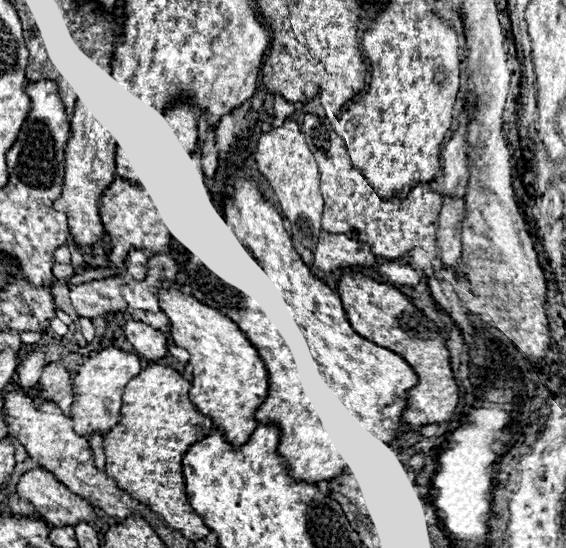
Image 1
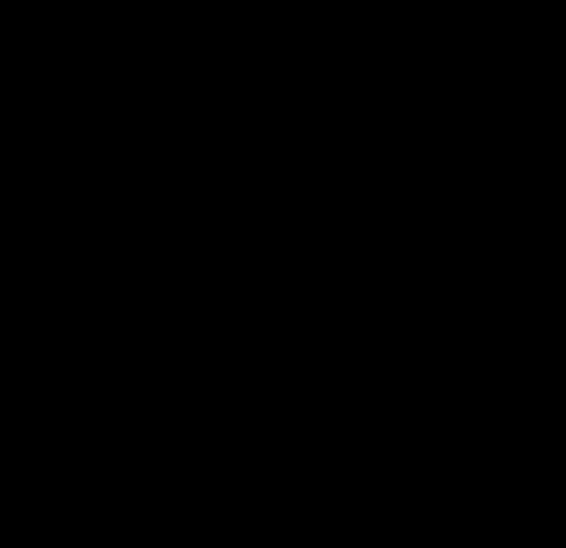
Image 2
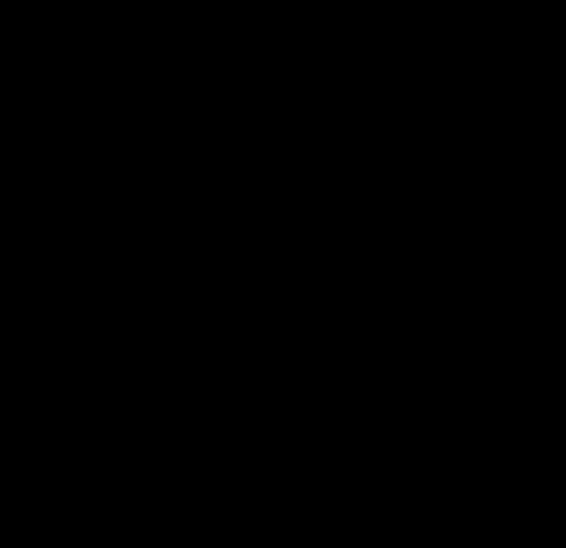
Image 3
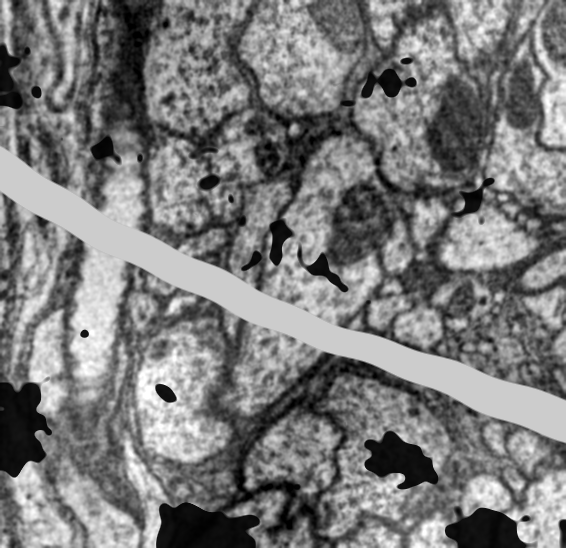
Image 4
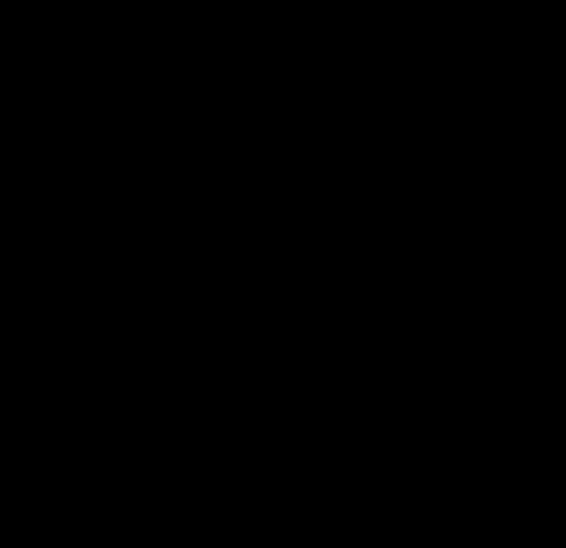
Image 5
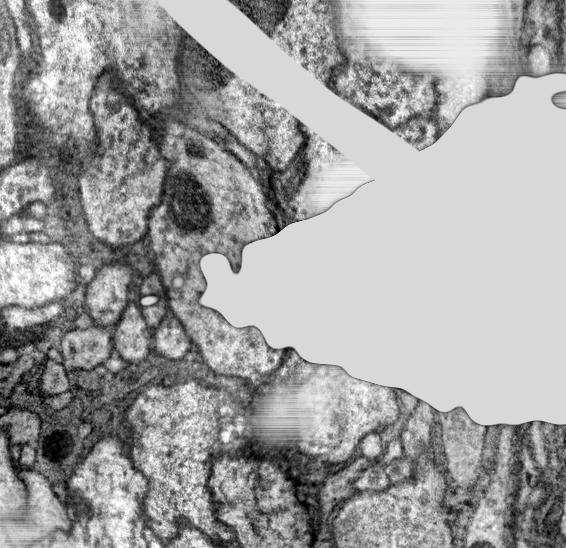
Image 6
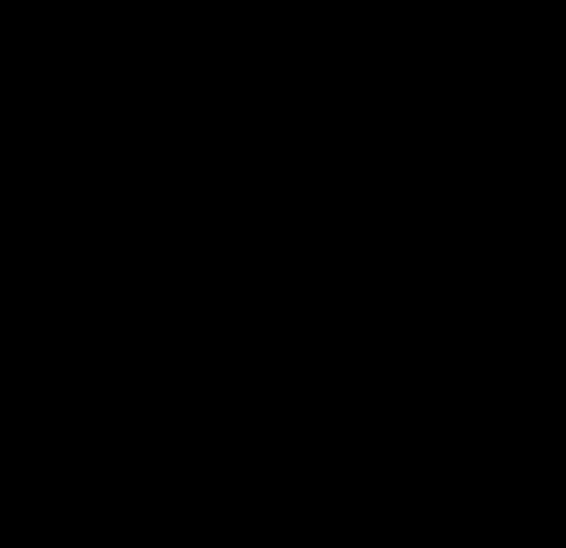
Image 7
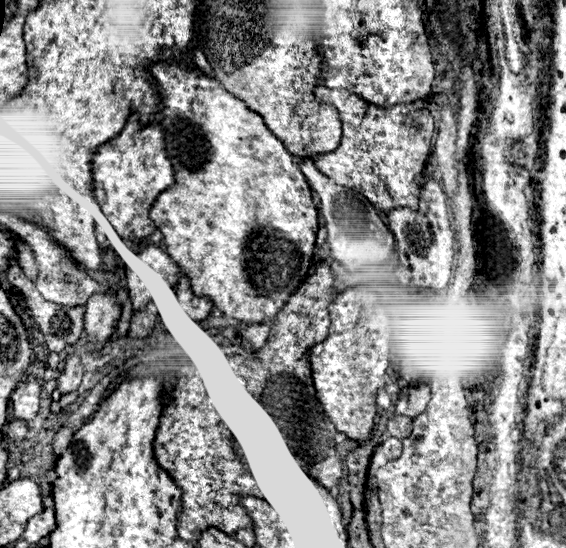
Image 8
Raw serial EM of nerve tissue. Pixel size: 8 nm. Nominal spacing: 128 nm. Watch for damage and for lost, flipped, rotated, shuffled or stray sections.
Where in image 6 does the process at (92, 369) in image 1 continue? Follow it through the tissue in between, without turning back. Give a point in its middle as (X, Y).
(132, 342)

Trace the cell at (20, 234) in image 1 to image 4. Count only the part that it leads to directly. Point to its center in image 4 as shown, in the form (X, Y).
(548, 183)

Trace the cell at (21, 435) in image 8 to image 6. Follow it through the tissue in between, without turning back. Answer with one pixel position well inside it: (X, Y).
(28, 455)

